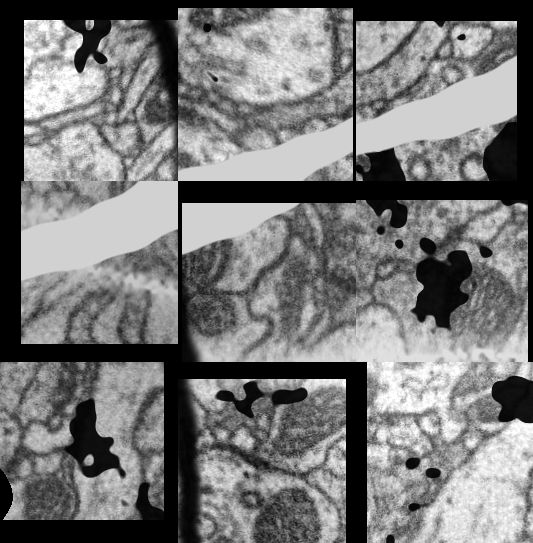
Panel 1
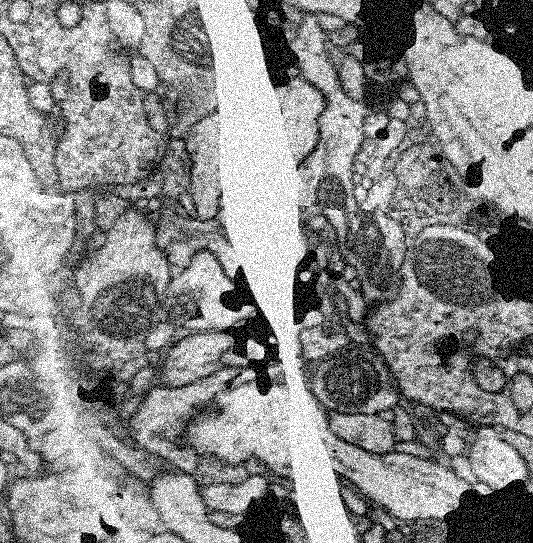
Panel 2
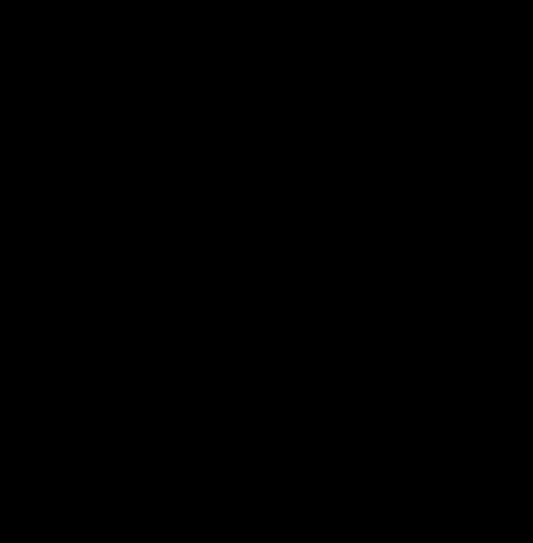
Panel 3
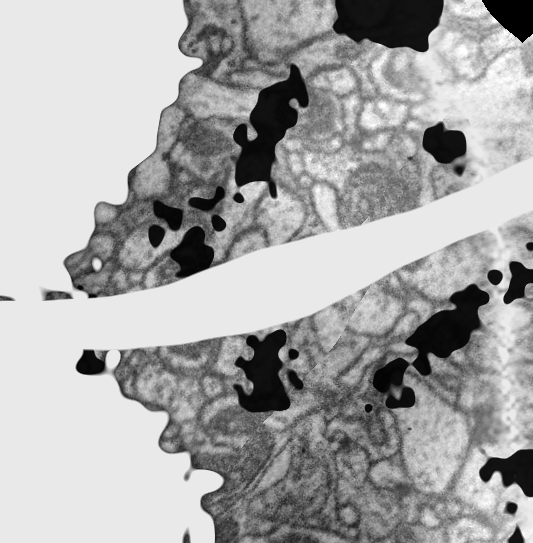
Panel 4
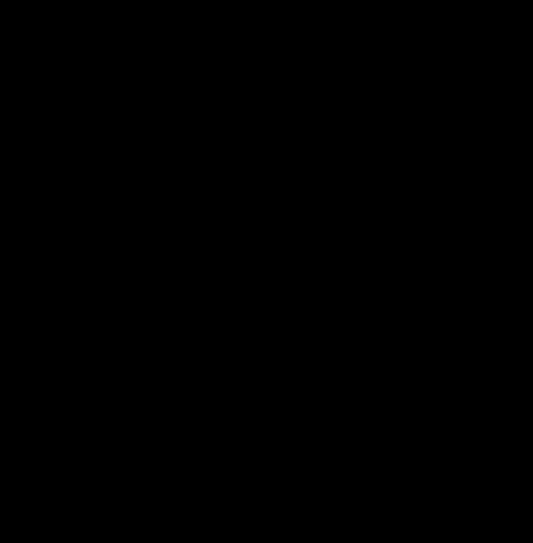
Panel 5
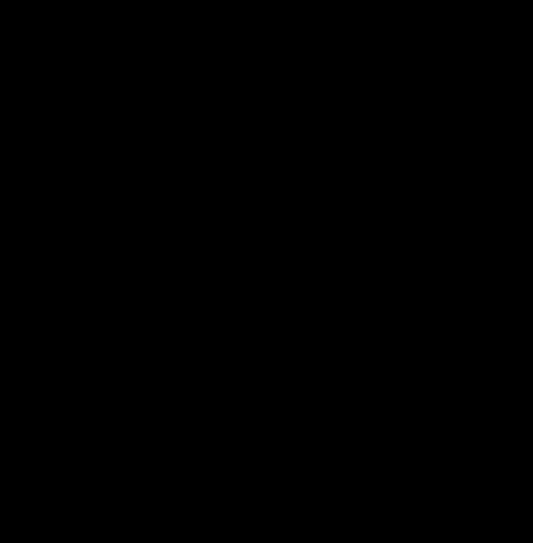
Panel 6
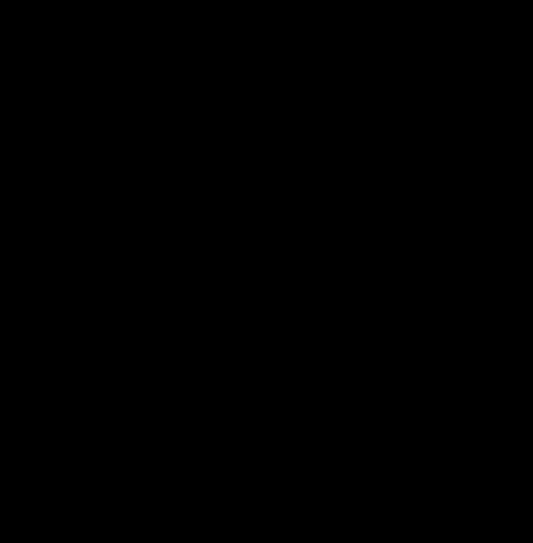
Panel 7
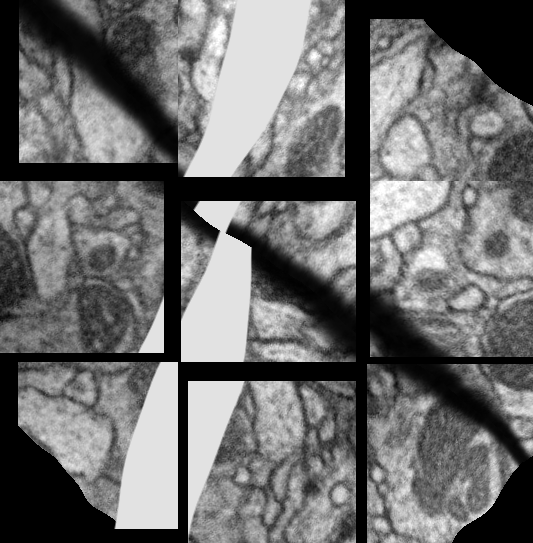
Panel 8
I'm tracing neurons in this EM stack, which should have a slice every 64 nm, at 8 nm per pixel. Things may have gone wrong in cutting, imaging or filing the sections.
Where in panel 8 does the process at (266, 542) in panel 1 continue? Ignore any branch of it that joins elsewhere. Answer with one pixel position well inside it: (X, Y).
(440, 476)

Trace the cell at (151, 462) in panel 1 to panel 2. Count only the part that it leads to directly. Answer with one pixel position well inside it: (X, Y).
(405, 429)

